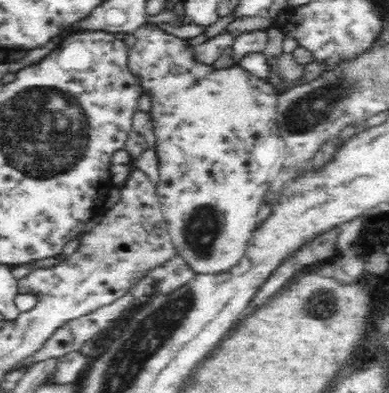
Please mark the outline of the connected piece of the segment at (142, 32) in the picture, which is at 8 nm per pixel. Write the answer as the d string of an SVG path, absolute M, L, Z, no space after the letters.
M157 23L143 24L134 32L137 41L131 48L128 48L128 68L131 71L135 81L139 83L142 93L151 96L150 115L153 124L153 132L157 138L153 151L157 158L159 180L157 180L157 192L162 204L163 214L172 238L173 244L178 252L178 257L183 260L185 266L195 275L218 275L229 272L234 266L237 266L242 258L247 254L251 238L254 234L255 224L257 224L257 213L261 209L266 198L266 190L271 180L274 180L275 174L283 166L283 139L278 135L278 90L273 87L268 77L259 78L251 74L247 69L239 64L232 67L215 68L212 64L205 64L198 60L196 55L196 46L191 45L192 38L179 38L175 34L168 34L159 28Z

